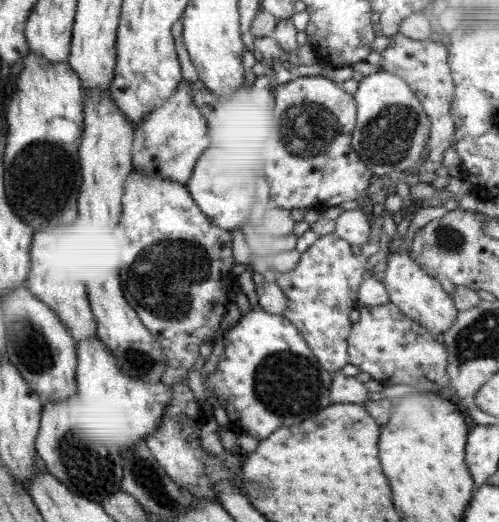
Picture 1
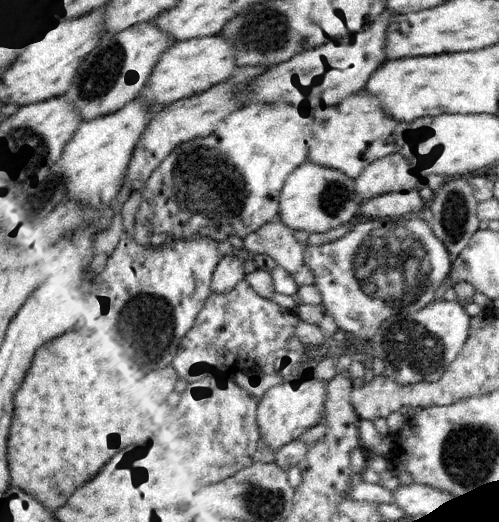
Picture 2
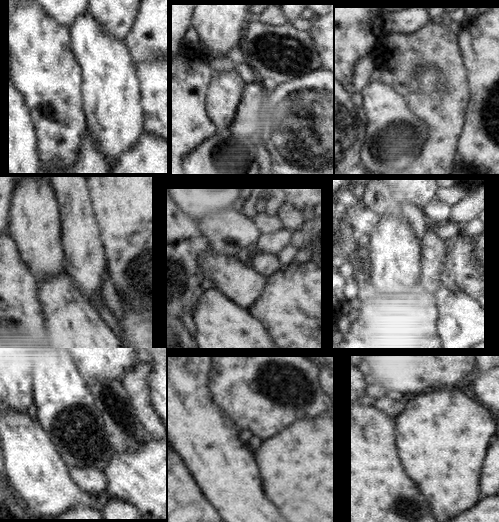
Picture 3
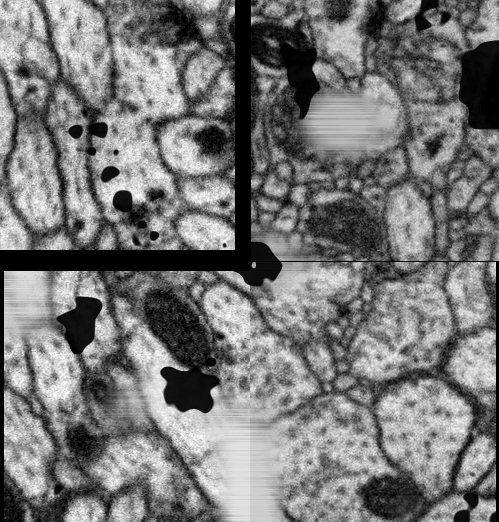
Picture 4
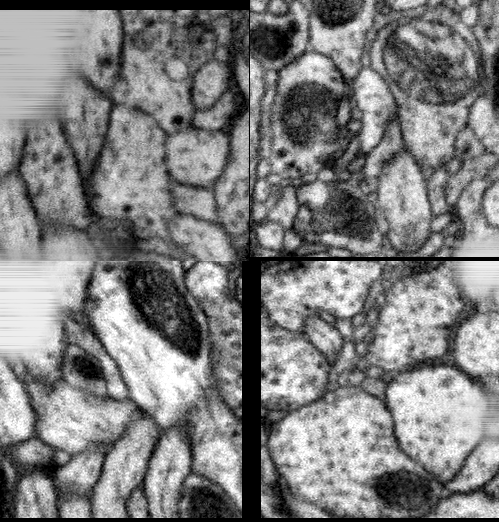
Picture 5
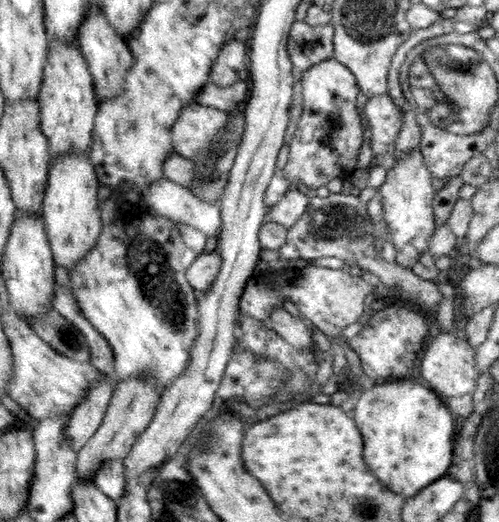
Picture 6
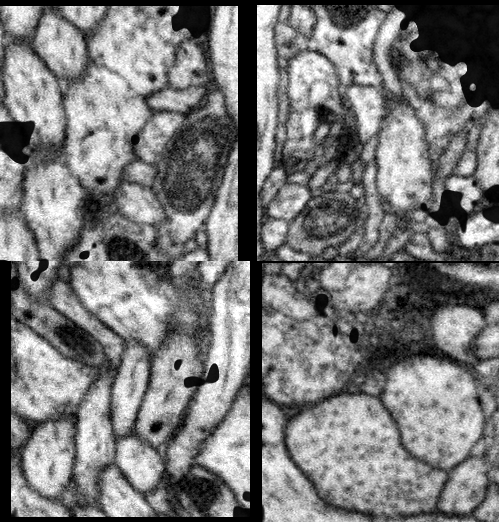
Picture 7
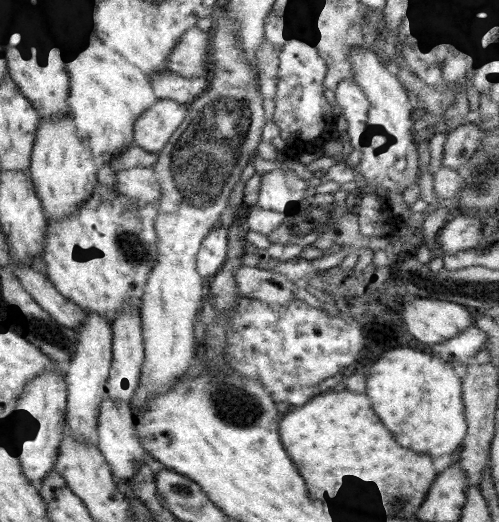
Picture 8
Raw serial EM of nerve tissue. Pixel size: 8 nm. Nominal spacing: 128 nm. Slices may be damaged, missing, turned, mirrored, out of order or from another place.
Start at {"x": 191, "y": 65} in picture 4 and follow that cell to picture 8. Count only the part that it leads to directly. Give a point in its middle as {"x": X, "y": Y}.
{"x": 188, "y": 59}

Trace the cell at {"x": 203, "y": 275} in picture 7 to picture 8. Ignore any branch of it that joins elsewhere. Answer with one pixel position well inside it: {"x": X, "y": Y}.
{"x": 213, "y": 250}

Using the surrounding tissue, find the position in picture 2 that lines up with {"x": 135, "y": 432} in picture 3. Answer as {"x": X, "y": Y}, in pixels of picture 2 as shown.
{"x": 43, "y": 206}

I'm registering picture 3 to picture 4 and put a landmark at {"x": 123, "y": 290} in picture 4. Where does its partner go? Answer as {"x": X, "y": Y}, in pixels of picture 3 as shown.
{"x": 105, "y": 282}

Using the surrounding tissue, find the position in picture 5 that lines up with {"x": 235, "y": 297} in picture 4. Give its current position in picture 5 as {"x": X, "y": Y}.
{"x": 224, "y": 283}

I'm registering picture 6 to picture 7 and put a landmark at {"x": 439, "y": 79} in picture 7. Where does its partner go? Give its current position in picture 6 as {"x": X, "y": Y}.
{"x": 454, "y": 98}

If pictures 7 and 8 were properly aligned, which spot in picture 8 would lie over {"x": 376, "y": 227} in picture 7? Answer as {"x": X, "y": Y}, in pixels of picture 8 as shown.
{"x": 369, "y": 222}

